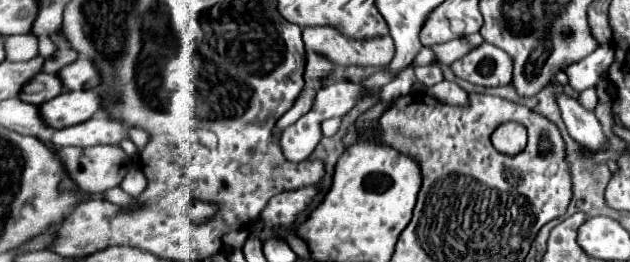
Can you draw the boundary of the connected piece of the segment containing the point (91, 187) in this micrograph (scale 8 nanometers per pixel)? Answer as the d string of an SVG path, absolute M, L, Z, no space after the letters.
M119 145L99 147L61 147L59 159L63 161L73 183L89 195L105 193L117 187L129 171L131 159Z

